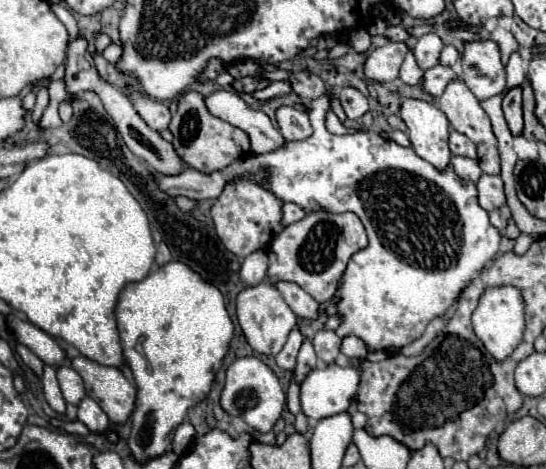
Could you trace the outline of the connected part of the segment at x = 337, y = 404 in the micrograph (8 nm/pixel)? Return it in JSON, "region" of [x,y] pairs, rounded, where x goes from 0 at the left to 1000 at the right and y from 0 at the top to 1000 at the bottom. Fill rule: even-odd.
{"region":[[[608,774],[597,787],[571,787],[549,821],[553,876],[579,898],[637,876],[656,812],[659,800],[641,778],[623,783]]]}

